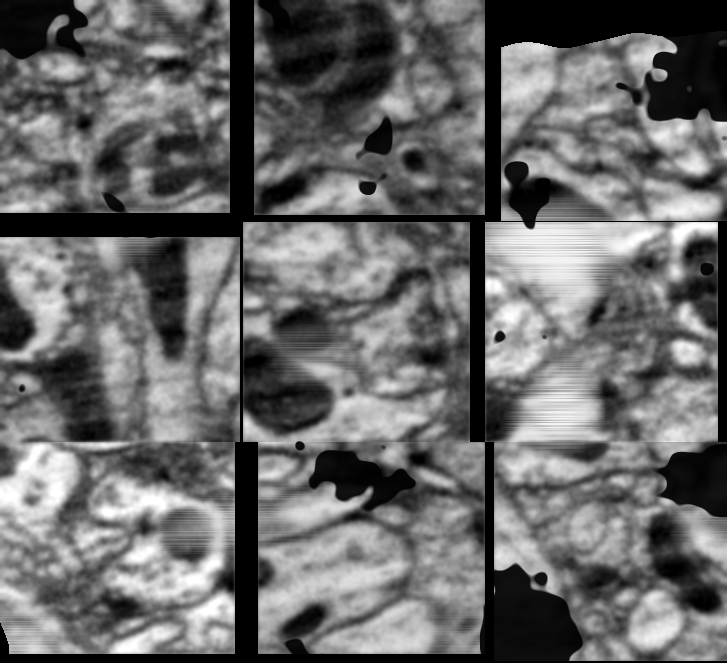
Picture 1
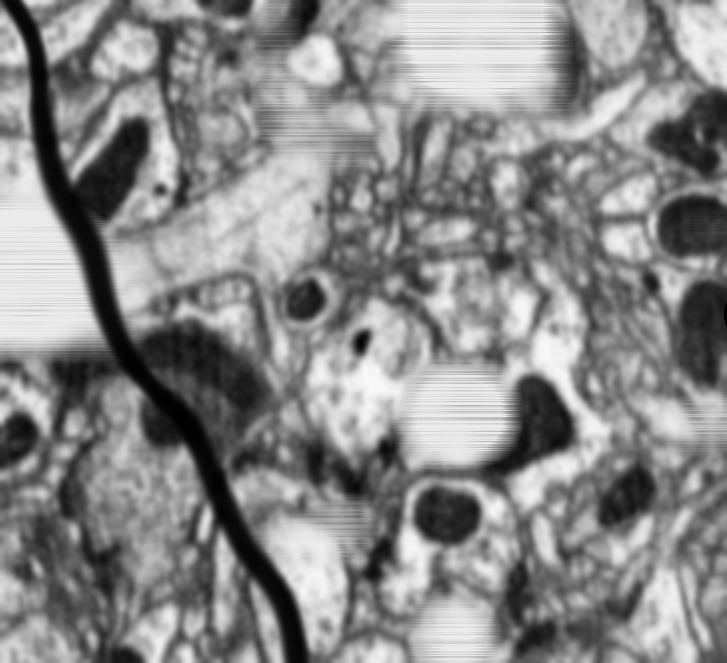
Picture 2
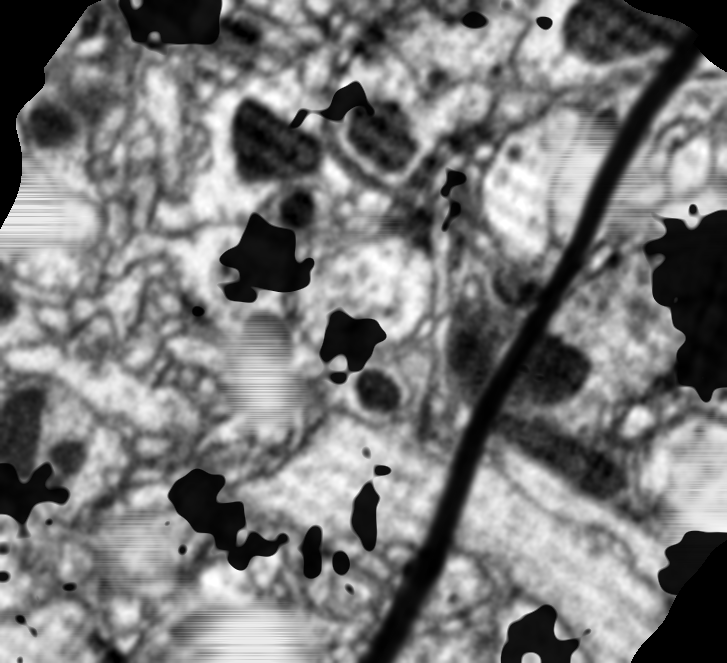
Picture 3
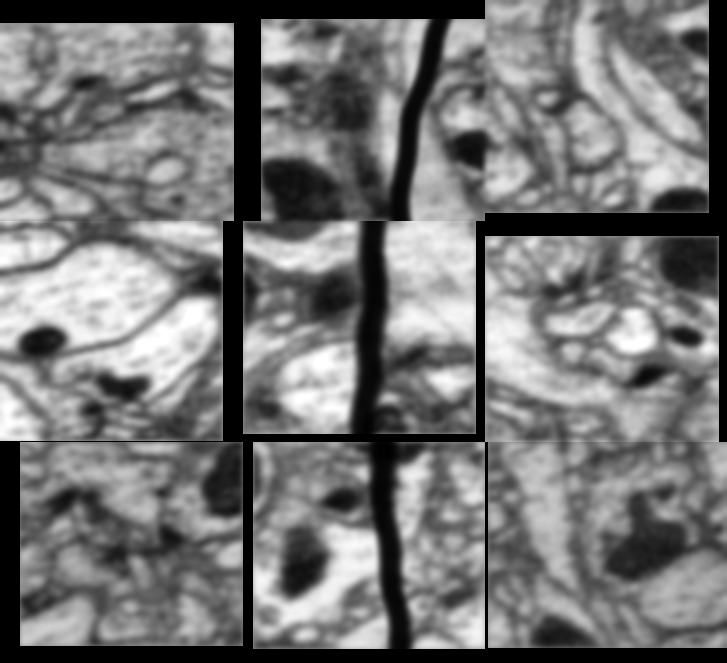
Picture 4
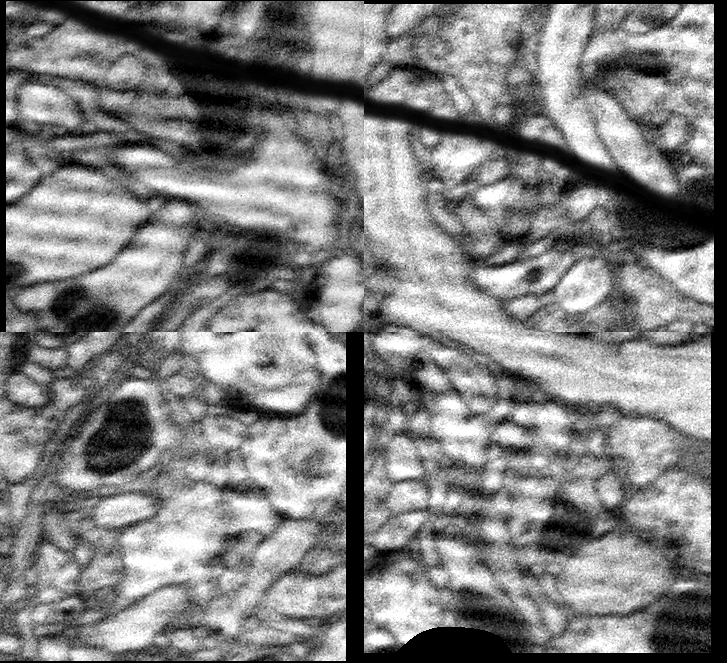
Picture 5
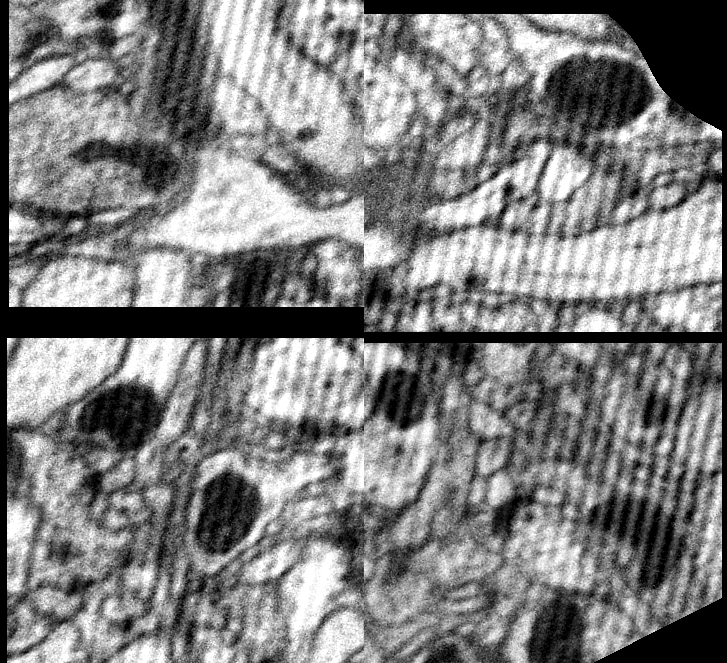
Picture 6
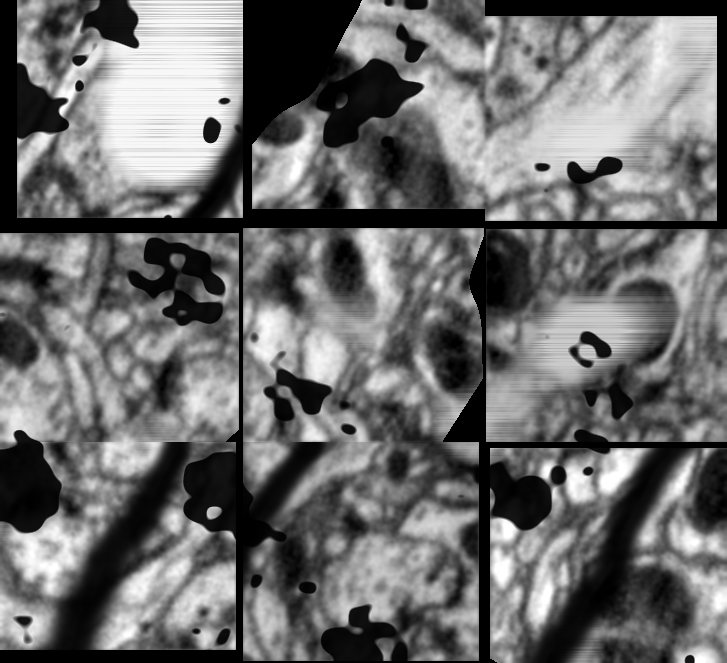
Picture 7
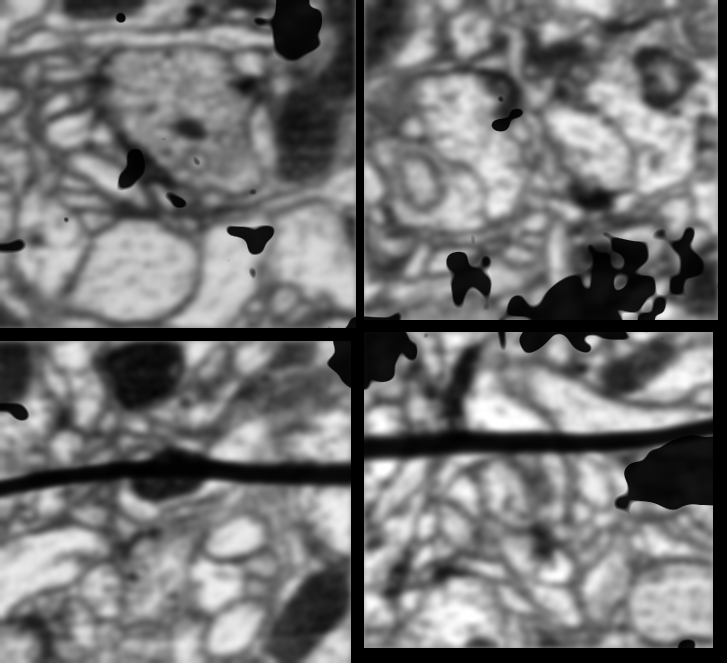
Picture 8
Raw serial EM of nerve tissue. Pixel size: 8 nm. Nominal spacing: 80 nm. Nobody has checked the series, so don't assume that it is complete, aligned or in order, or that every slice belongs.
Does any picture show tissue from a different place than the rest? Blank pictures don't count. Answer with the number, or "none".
none

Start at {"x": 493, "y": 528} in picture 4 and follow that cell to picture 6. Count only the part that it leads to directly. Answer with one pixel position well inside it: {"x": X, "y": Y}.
{"x": 493, "y": 454}

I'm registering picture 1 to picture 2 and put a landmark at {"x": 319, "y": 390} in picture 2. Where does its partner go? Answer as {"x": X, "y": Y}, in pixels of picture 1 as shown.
{"x": 336, "y": 191}

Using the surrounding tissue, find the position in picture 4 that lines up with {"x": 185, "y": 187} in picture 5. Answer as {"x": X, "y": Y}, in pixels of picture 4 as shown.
{"x": 249, "y": 245}

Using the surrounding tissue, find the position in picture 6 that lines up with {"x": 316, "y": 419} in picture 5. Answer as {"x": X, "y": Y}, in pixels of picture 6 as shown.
{"x": 381, "y": 416}

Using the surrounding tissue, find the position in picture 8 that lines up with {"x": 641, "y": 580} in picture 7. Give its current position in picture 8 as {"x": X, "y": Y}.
{"x": 10, "y": 345}

